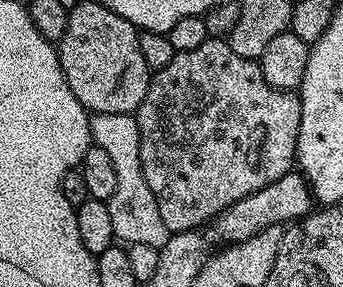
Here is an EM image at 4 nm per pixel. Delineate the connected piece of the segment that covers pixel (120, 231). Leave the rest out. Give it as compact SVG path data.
M128 113L93 114L90 119L90 140L108 151L113 170L116 171L116 189L108 200L115 238L119 242L126 241L122 243L127 246L148 243L148 247L160 249L170 238L172 230L164 227L164 219L160 219L160 207L156 207L152 187L148 187L144 171L140 167L140 131L137 116Z

